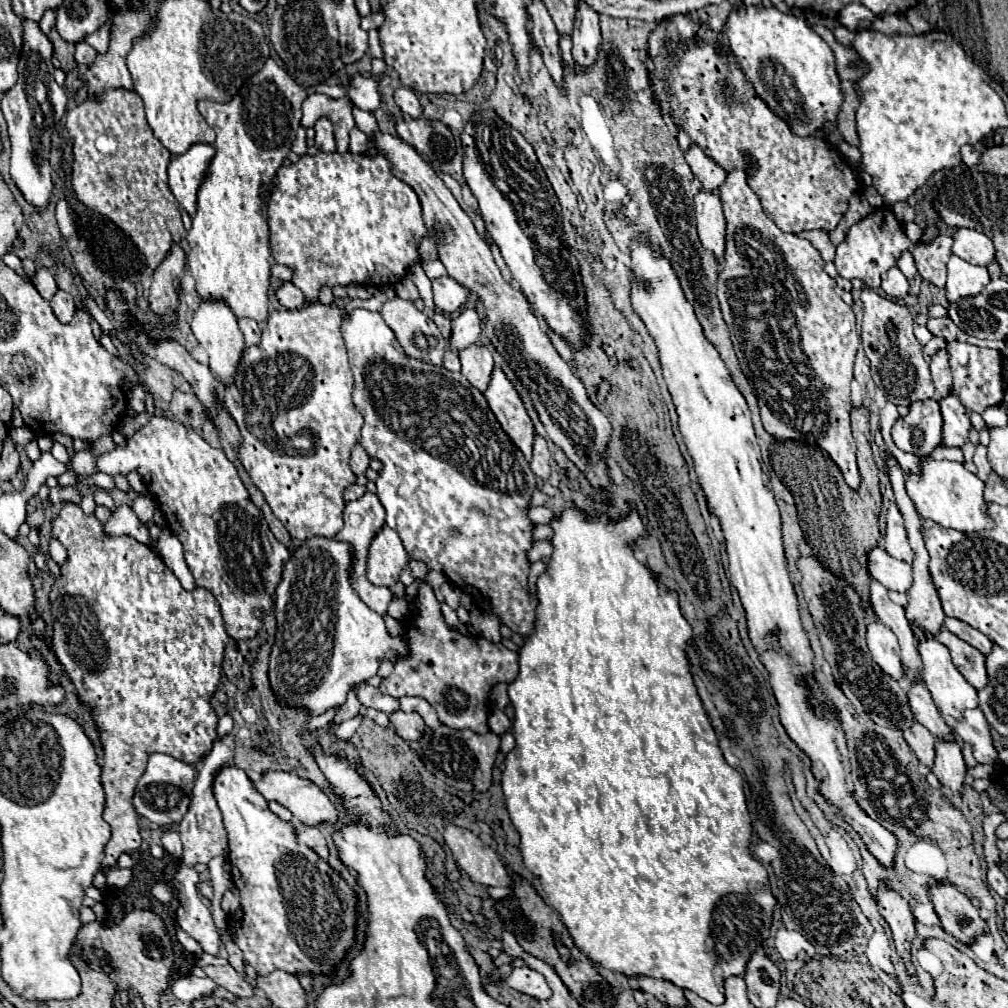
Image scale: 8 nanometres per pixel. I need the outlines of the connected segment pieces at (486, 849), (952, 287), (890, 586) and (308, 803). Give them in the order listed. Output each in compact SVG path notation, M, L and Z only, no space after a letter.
M449 824L445 828L445 844L451 848L459 868L463 872L467 872L473 882L479 882L483 886L511 886L513 884L513 878L511 878L509 870L503 866L503 862L499 860L499 854L491 846L487 846L477 834L473 834L471 830Z
M955 254L947 262L945 290L947 290L949 302L955 302L955 300L965 298L965 296L979 294L987 286L987 282L989 282L989 274L987 274L985 266L969 264Z
M873 546L871 552L867 554L869 564L867 570L871 578L881 582L887 590L897 590L897 592L907 592L911 588L911 566L903 560L895 560L887 554L885 548Z
M265 772L261 780L253 782L255 790L267 800L275 800L303 824L315 826L319 822L337 822L339 812L313 782L293 776L289 772Z

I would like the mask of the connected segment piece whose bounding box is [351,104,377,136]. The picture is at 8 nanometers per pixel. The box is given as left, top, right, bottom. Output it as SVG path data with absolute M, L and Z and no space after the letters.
M351 104L351 110L353 110L353 118L355 118L357 128L361 128L367 136L371 136L371 134L377 130L377 122L375 122L375 118L371 116L371 112L363 112L363 110L359 110L359 108L353 106L353 104Z

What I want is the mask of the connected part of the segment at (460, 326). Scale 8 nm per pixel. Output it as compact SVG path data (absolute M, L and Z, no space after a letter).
M467 308L453 320L453 332L451 332L451 350L459 352L463 348L469 348L477 342L481 334L481 320L475 310Z

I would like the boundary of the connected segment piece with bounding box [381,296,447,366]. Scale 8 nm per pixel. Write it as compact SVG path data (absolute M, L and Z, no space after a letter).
M395 296L393 300L383 304L381 316L387 322L387 326L395 332L407 356L425 360L435 366L443 364L447 344L439 328L431 322L431 318L417 310L413 302Z

